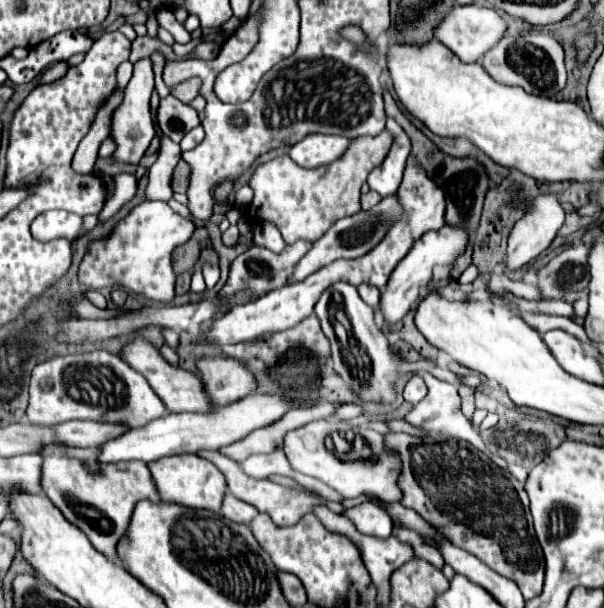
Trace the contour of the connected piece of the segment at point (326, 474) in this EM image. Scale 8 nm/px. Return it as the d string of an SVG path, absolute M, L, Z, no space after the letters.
M311 421L299 429L287 431L285 439L283 439L283 451L291 463L291 467L303 475L311 475L319 481L323 481L325 485L329 485L331 489L335 489L339 495L343 495L345 499L353 499L359 497L363 493L373 493L379 499L385 501L401 501L401 491L397 485L397 475L399 475L399 457L395 453L385 451L383 447L383 439L381 433L375 433L367 427L363 427L363 431L359 431L361 437L365 439L365 443L371 447L375 459L371 461L341 461L337 459L333 453L329 453L325 449L325 421Z

